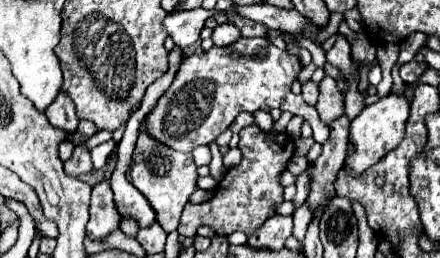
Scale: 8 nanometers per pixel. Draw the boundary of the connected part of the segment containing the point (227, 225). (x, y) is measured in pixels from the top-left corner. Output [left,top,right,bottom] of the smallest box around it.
[178,124,294,238]

